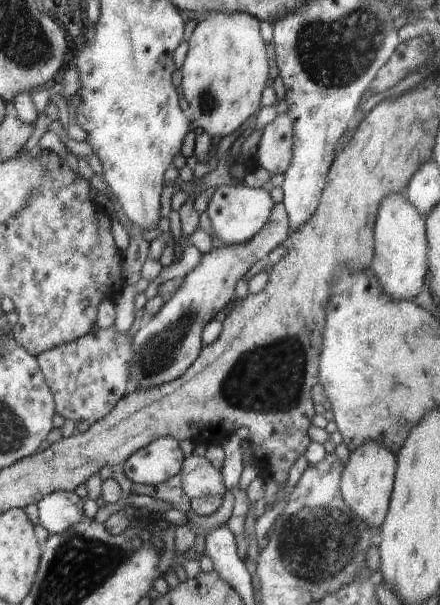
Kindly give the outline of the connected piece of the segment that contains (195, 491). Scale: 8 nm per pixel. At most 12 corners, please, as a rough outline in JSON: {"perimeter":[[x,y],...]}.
{"perimeter":[[206,456],[185,457],[180,475],[191,500],[224,498],[222,472]]}

